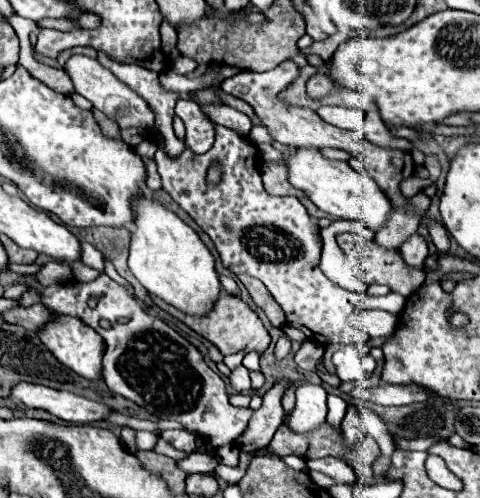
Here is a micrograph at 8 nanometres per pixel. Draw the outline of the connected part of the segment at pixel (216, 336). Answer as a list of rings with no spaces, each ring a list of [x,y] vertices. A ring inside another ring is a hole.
[[[226,290],[220,292],[218,300],[214,302],[214,308],[212,308],[208,314],[204,314],[204,316],[192,316],[192,314],[180,312],[178,308],[172,308],[172,304],[160,300],[158,296],[152,296],[152,300],[154,300],[162,310],[166,310],[166,312],[172,314],[174,318],[178,318],[180,322],[184,322],[186,326],[190,326],[196,334],[200,334],[200,336],[204,336],[206,340],[210,340],[224,356],[236,354],[236,352],[244,352],[244,354],[256,352],[256,354],[262,356],[262,354],[268,350],[270,342],[272,342],[272,338],[270,338],[268,330],[264,328],[262,320],[258,318],[258,314],[256,314],[240,296],[232,296],[232,294],[228,294]]]

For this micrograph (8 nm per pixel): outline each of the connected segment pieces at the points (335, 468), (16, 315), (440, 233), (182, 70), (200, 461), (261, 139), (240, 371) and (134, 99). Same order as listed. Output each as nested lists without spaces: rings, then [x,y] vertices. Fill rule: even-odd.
[[[320,458],[320,460],[306,460],[306,464],[308,464],[308,470],[324,472],[324,474],[336,478],[338,482],[356,482],[356,476],[352,472],[352,466],[346,464],[344,460]]]
[[[34,304],[30,308],[12,308],[2,312],[2,320],[22,326],[26,330],[34,330],[38,332],[42,324],[46,324],[46,320],[50,320],[54,316],[52,310],[46,310],[42,304]]]
[[[430,220],[428,222],[428,232],[432,236],[432,242],[434,246],[438,248],[438,252],[448,252],[450,250],[450,242],[448,242],[448,236],[446,236],[446,230],[440,222],[436,220]]]
[[[180,56],[180,58],[176,58],[172,70],[174,70],[176,74],[188,74],[188,72],[192,72],[192,70],[198,66],[198,64],[194,64],[194,62],[196,62],[196,60],[192,60],[192,58]]]
[[[192,452],[188,458],[180,460],[178,466],[180,466],[184,472],[188,472],[188,474],[192,474],[192,472],[202,472],[202,474],[208,472],[208,474],[212,474],[212,472],[216,470],[216,466],[218,466],[218,460],[216,460],[214,456],[210,456],[210,454]]]
[[[254,126],[250,132],[250,140],[254,144],[272,144],[272,136],[268,136],[268,130],[264,126]]]
[[[244,366],[236,368],[232,374],[230,374],[230,384],[236,392],[248,392],[250,390],[250,376],[248,376],[248,370]]]
[[[72,56],[66,64],[66,72],[70,74],[74,82],[74,90],[88,98],[96,110],[104,112],[108,118],[116,120],[120,128],[152,128],[154,126],[154,112],[146,104],[142,96],[138,96],[130,86],[120,82],[108,68],[104,68],[98,60],[92,60],[88,56]]]

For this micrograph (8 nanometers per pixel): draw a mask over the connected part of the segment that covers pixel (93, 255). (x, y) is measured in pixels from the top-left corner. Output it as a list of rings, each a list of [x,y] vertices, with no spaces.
[[[80,242],[80,248],[82,248],[82,262],[86,266],[92,266],[92,268],[104,272],[104,258],[102,258],[102,254],[88,242]]]

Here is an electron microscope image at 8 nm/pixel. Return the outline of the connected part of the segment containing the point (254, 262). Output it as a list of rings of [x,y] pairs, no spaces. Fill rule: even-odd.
[[[216,126],[216,144],[204,156],[196,156],[196,154],[188,152],[188,148],[186,148],[182,152],[182,156],[168,158],[164,154],[164,144],[160,144],[160,150],[156,152],[154,158],[158,162],[158,172],[162,176],[164,190],[212,238],[212,242],[214,242],[218,254],[220,254],[222,264],[228,270],[232,270],[234,274],[244,272],[244,274],[250,274],[250,276],[262,280],[264,286],[268,288],[268,292],[272,294],[272,298],[284,310],[288,324],[292,324],[296,328],[308,328],[308,332],[312,332],[314,336],[322,336],[322,338],[312,336],[312,340],[320,340],[322,344],[330,344],[330,342],[334,342],[334,344],[366,344],[368,334],[362,332],[360,328],[356,328],[354,322],[352,322],[352,314],[356,310],[380,308],[380,310],[398,314],[404,308],[406,298],[396,294],[396,292],[390,292],[386,296],[358,294],[358,292],[350,292],[350,290],[336,286],[330,278],[324,276],[324,272],[320,270],[322,238],[320,238],[320,228],[316,226],[316,220],[308,216],[306,208],[300,204],[298,198],[294,198],[294,196],[284,196],[284,198],[270,196],[264,190],[262,176],[260,176],[260,172],[256,172],[256,160],[260,160],[258,150],[256,150],[256,146],[246,142],[242,136],[238,136],[234,130],[224,128],[224,126]],[[214,162],[220,164],[222,176],[220,176],[220,182],[208,184],[206,174],[208,174],[208,168]]]

